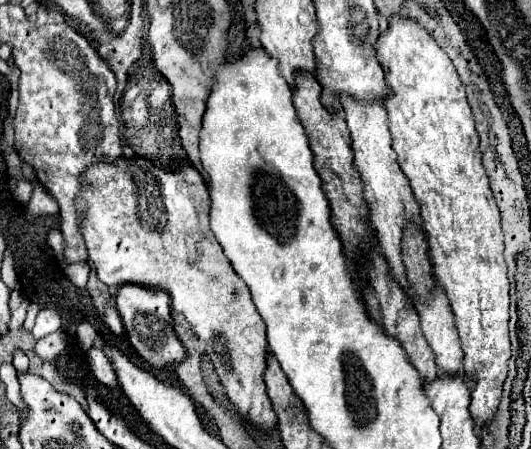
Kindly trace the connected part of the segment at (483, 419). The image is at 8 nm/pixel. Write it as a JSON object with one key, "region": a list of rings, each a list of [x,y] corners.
{"region":[[[391,18],[389,22],[389,28],[385,32],[385,36],[381,36],[377,40],[377,54],[379,54],[379,62],[383,66],[383,72],[385,72],[385,80],[387,80],[387,86],[393,90],[393,96],[383,104],[387,114],[389,114],[389,130],[391,130],[391,136],[393,136],[393,150],[397,152],[399,156],[399,166],[401,170],[407,174],[409,182],[411,182],[411,190],[421,206],[421,216],[423,216],[423,226],[427,230],[427,242],[429,242],[429,252],[431,252],[431,260],[433,260],[433,272],[439,280],[439,284],[443,286],[449,302],[451,302],[451,308],[453,308],[453,314],[455,314],[455,322],[457,322],[457,330],[459,330],[459,338],[461,338],[461,348],[465,352],[465,372],[467,376],[473,378],[475,386],[471,390],[471,416],[475,418],[477,426],[483,426],[487,422],[493,420],[495,416],[495,410],[497,410],[497,404],[501,400],[501,388],[503,388],[503,382],[505,382],[505,376],[507,376],[507,362],[511,358],[511,344],[509,344],[509,278],[507,278],[507,266],[505,266],[505,258],[503,258],[503,232],[501,232],[501,216],[499,216],[499,208],[493,200],[493,192],[489,188],[489,178],[485,174],[485,168],[483,168],[483,162],[481,162],[481,152],[479,152],[479,136],[477,136],[477,130],[475,130],[475,122],[473,122],[473,114],[471,114],[471,108],[467,104],[467,98],[465,98],[465,88],[457,76],[457,70],[455,66],[451,64],[449,56],[437,46],[437,42],[433,40],[433,36],[423,30],[415,20],[407,20],[407,18]]]}

